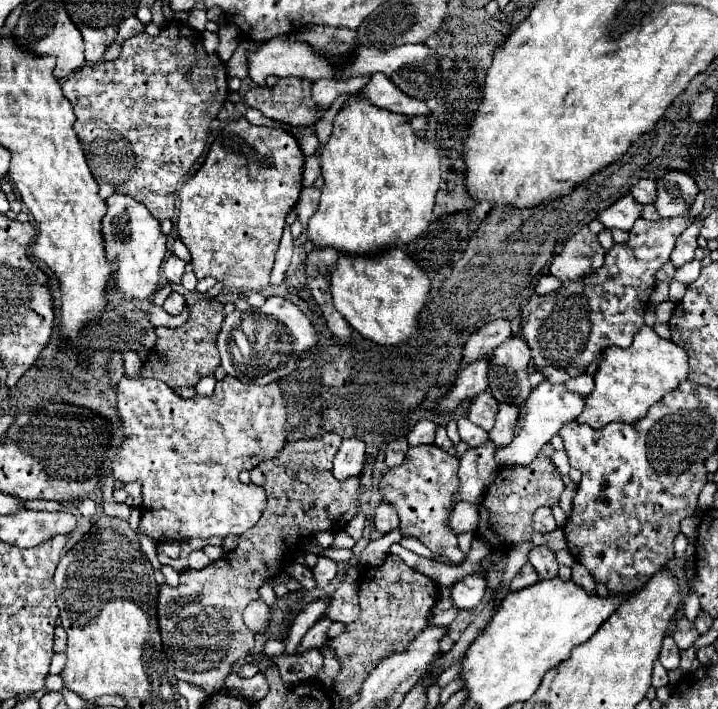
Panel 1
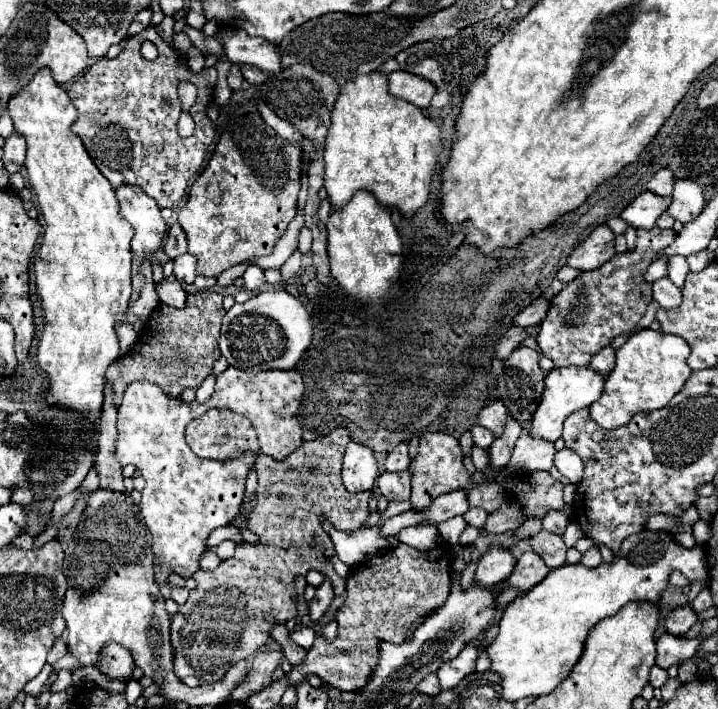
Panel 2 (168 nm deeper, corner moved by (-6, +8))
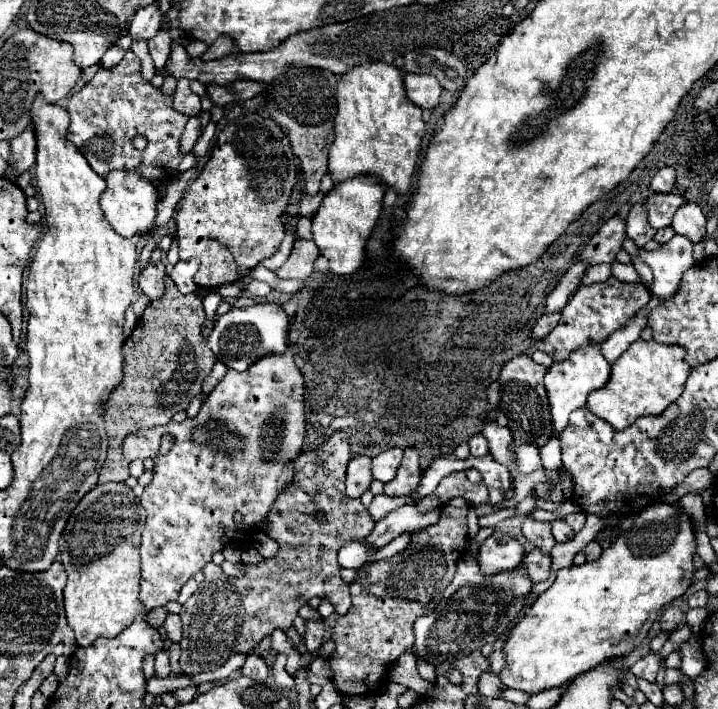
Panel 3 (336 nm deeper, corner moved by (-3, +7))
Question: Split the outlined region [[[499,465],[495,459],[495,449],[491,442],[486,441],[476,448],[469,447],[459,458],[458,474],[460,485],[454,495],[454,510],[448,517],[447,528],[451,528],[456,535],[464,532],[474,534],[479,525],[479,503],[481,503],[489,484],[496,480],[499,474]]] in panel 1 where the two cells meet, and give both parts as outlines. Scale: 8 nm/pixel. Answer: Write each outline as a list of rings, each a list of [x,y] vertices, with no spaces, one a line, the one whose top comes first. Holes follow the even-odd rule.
[[[486,441],[476,448],[469,447],[459,458],[457,476],[460,485],[455,491],[452,506],[455,507],[458,502],[481,503],[489,484],[498,477],[499,469],[491,442]]]
[[[458,502],[448,517],[447,528],[451,528],[456,535],[464,532],[474,534],[479,525],[479,504]]]

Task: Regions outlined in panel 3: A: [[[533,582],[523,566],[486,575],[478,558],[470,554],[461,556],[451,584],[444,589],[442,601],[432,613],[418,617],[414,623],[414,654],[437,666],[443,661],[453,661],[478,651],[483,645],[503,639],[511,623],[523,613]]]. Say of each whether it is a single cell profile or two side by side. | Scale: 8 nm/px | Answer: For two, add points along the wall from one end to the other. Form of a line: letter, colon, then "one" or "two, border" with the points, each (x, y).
A: one

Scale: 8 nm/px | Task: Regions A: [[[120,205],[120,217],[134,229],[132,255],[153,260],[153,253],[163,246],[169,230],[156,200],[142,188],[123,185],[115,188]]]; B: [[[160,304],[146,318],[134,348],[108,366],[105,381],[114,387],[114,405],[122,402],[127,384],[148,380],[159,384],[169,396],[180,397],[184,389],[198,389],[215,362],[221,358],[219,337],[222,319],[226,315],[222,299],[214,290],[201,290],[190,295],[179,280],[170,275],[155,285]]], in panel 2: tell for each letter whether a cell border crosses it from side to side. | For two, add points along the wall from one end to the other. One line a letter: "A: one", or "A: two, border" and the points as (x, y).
A: one
B: two, border (189, 295), (186, 298), (185, 306), (181, 308), (160, 303)

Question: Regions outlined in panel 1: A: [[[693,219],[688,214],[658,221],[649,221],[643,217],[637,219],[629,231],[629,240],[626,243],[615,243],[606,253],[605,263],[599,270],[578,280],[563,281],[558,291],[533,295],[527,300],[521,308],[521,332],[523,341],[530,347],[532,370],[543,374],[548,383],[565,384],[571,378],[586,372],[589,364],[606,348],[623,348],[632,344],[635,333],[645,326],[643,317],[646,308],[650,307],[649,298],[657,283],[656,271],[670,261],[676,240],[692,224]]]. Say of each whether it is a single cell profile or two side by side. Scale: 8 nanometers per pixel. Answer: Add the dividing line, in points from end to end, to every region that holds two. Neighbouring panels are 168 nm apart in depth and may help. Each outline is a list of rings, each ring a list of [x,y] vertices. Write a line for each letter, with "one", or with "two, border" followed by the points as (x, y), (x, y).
A: one

